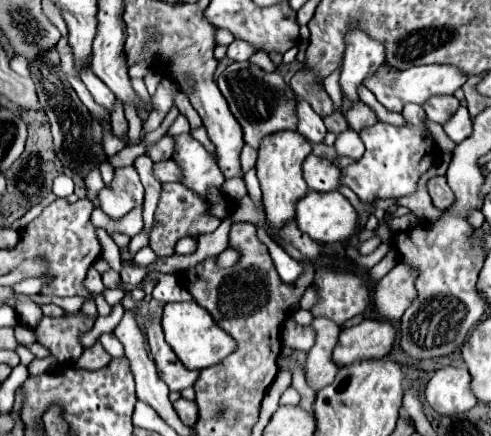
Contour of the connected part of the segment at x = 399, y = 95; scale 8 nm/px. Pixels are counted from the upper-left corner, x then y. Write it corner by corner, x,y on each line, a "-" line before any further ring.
380,65
380,69
368,79
368,89
388,111
400,113
406,103
424,105
434,95
454,95
454,91
460,89
466,83
466,79
468,77
464,77
464,73
460,73
452,65
420,65
410,67
406,71
392,69
390,65

